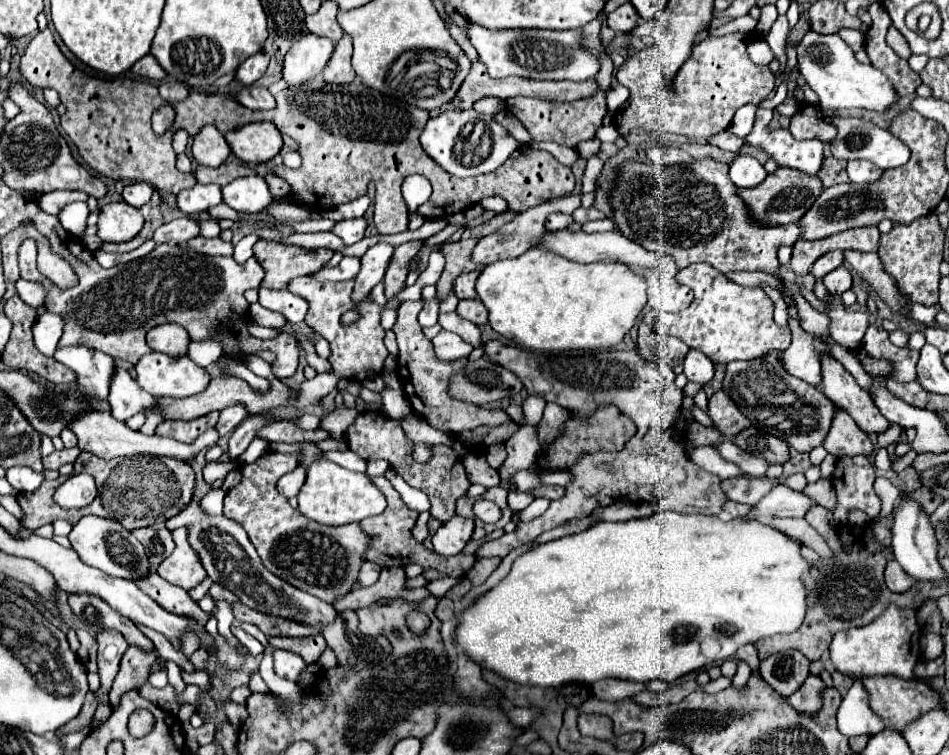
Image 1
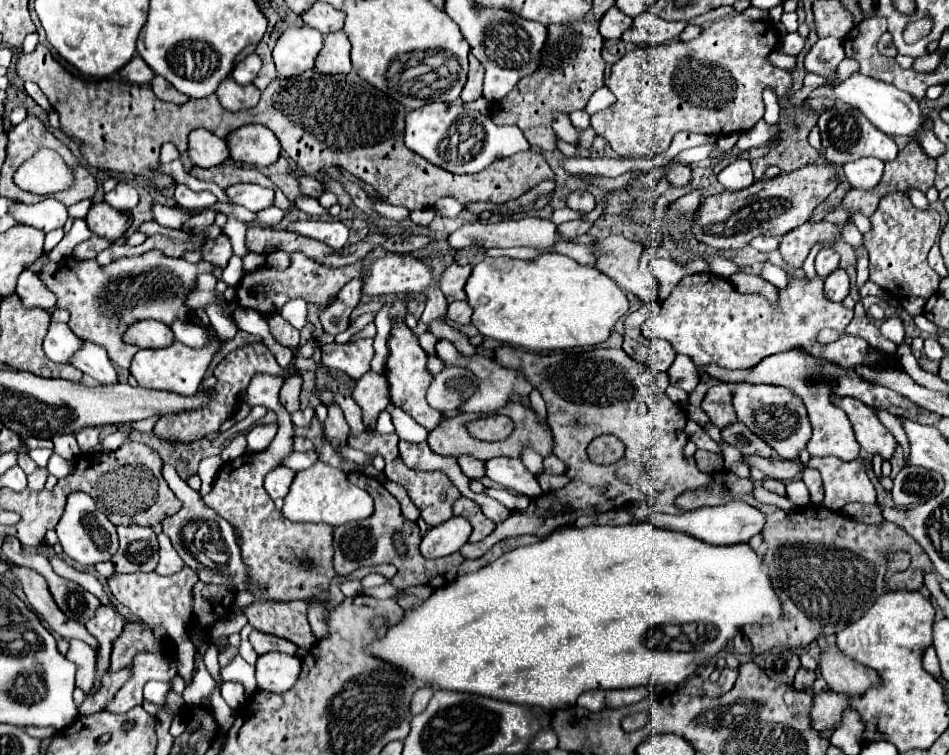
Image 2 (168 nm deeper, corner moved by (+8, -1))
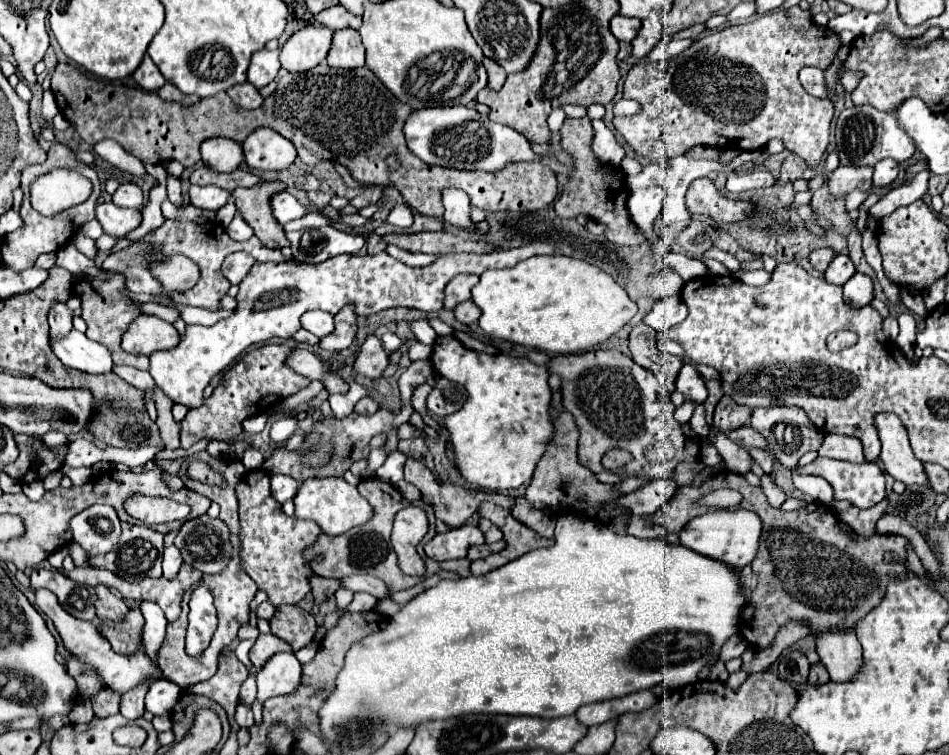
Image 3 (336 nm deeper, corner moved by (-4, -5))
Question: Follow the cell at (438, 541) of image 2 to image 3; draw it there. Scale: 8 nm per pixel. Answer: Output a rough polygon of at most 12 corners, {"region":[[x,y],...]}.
{"region":[[476,525],[436,535],[424,551],[434,561],[466,557],[484,535]]}

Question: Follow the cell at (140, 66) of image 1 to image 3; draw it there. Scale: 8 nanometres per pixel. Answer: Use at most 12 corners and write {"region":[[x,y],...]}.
{"region":[[148,55],[132,77],[144,91],[158,91],[166,83]]}

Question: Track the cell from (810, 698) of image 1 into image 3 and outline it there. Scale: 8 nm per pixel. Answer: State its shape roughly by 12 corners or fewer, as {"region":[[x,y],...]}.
{"region":[[822,663],[810,667],[808,685],[828,683],[828,671]]}

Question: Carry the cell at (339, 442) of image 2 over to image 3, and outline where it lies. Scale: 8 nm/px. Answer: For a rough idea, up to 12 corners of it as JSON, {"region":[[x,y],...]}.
{"region":[[368,397],[360,399],[354,409],[358,415],[374,415],[378,403]]}

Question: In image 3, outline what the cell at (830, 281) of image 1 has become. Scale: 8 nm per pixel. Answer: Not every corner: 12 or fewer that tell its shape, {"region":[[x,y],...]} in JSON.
{"region":[[854,273],[844,285],[844,299],[852,307],[872,301],[872,279]]}

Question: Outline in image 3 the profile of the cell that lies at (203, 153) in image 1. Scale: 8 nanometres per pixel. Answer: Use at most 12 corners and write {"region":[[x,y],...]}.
{"region":[[210,137],[202,143],[202,163],[232,173],[242,161],[242,145]]}

